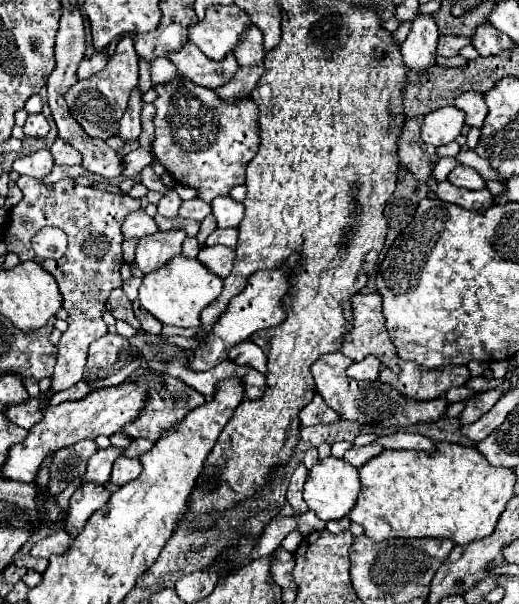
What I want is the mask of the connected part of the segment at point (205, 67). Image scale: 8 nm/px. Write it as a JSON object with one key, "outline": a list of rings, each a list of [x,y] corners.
{"outline":[[[186,41],[180,51],[170,51],[168,59],[188,81],[208,89],[224,85],[238,69],[238,61],[232,51],[222,61],[212,61],[196,45],[192,45],[192,41]]]}

